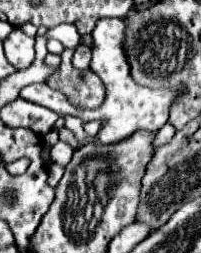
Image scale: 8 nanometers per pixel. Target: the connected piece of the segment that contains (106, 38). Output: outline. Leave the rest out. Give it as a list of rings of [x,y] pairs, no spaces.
[[[102,18],[100,22],[96,22],[92,38],[94,38],[94,50],[92,50],[92,62],[90,62],[90,70],[104,82],[106,88],[106,98],[104,102],[96,108],[96,110],[88,110],[88,108],[78,108],[72,102],[68,102],[68,98],[58,92],[52,90],[48,84],[30,84],[24,86],[20,90],[20,96],[26,98],[28,102],[36,102],[40,106],[48,106],[50,110],[58,112],[58,114],[68,114],[68,116],[76,116],[82,122],[92,122],[92,120],[102,120],[102,130],[96,134],[96,140],[100,140],[102,144],[114,144],[120,142],[124,138],[128,138],[130,134],[134,134],[140,128],[146,130],[160,130],[166,122],[168,122],[168,110],[170,104],[174,102],[174,98],[178,96],[178,92],[174,90],[150,90],[150,88],[142,88],[138,86],[128,72],[128,62],[124,56],[124,30],[126,24],[120,18]]]

